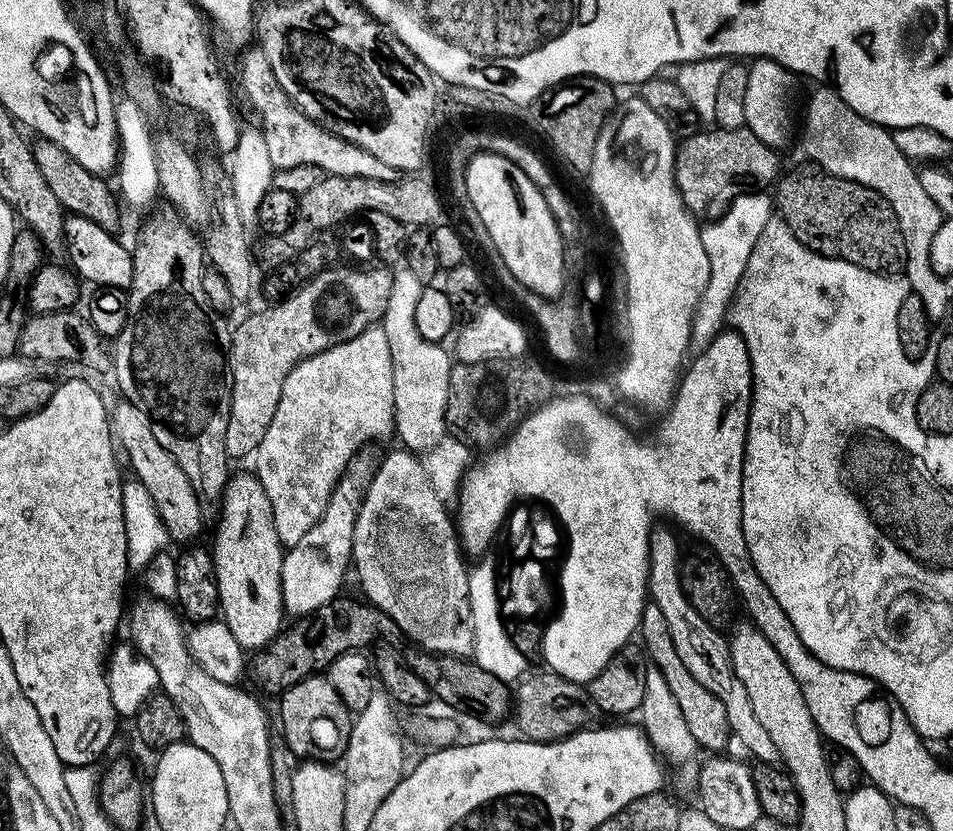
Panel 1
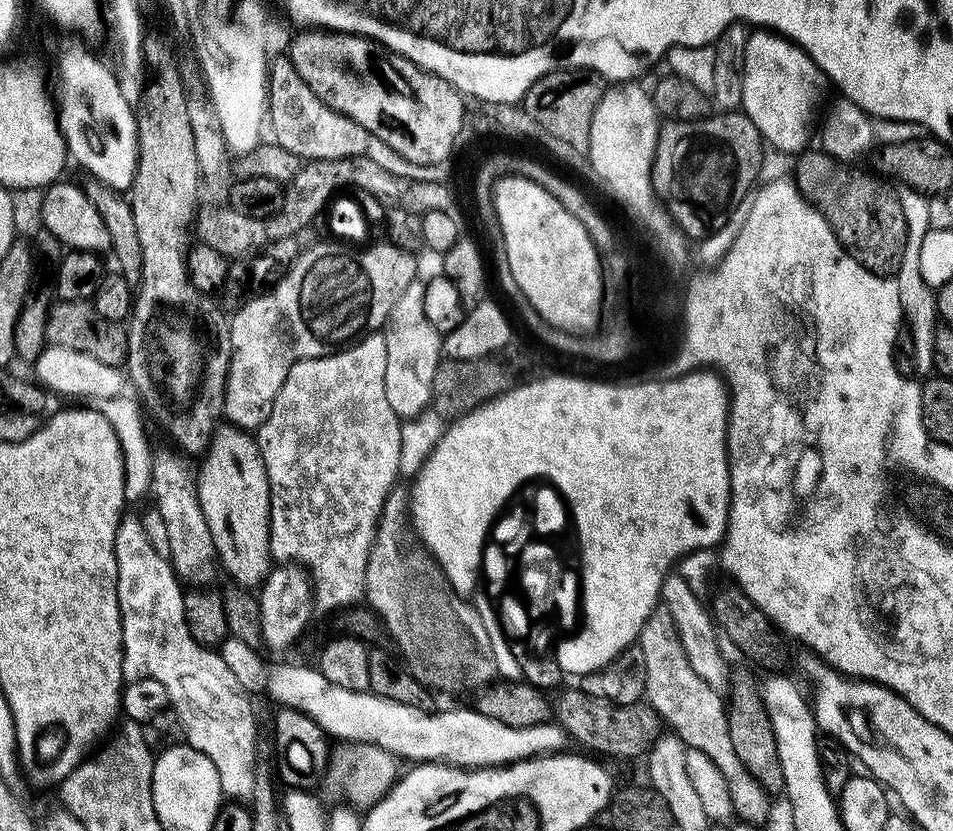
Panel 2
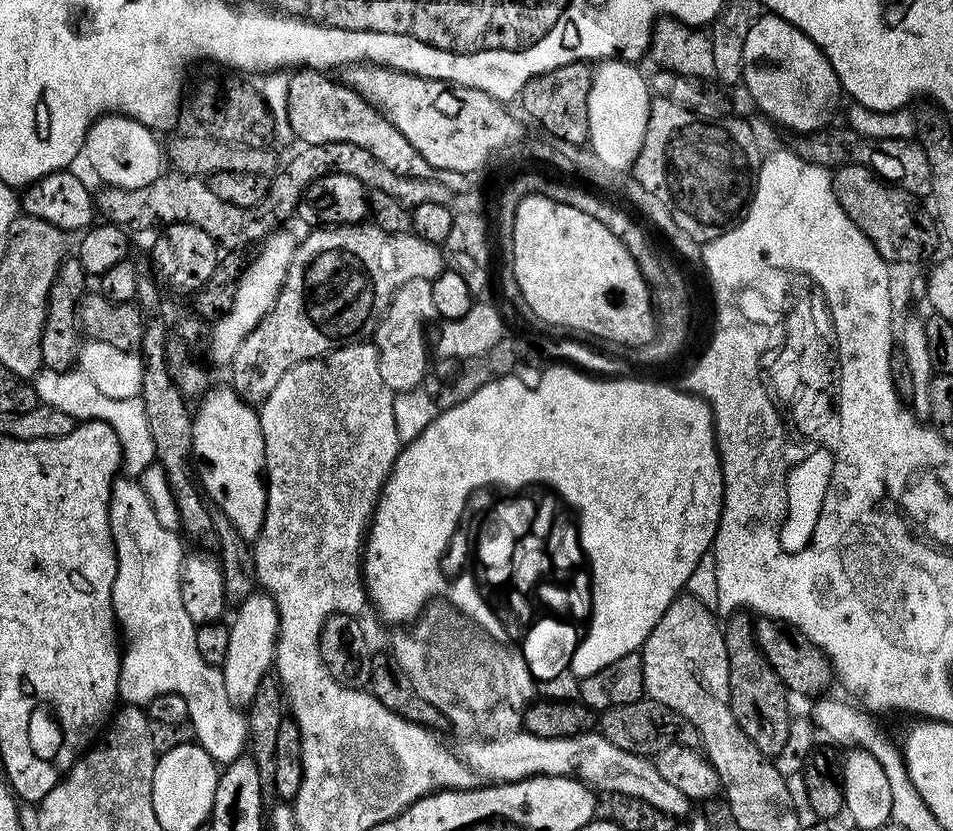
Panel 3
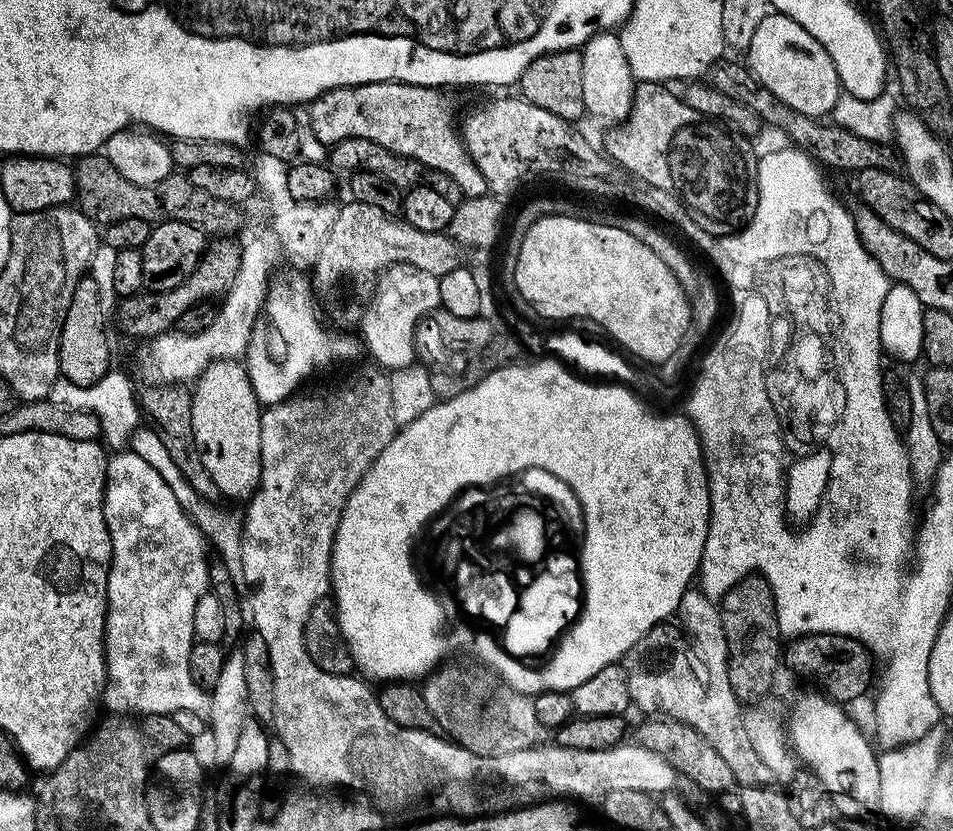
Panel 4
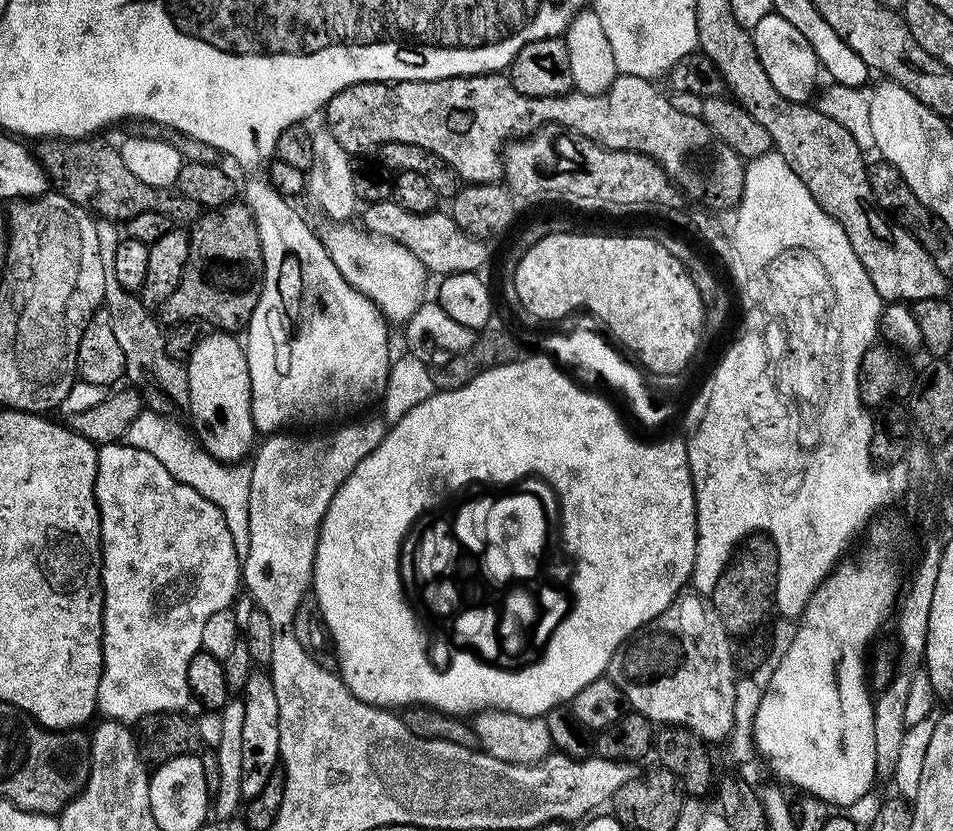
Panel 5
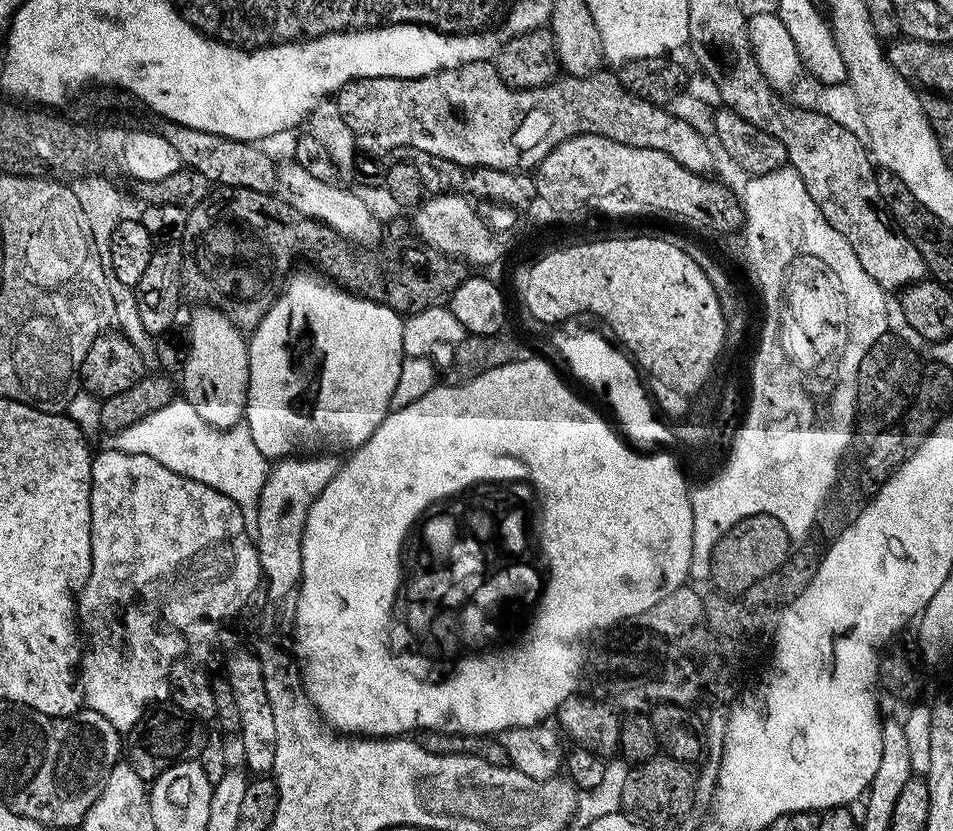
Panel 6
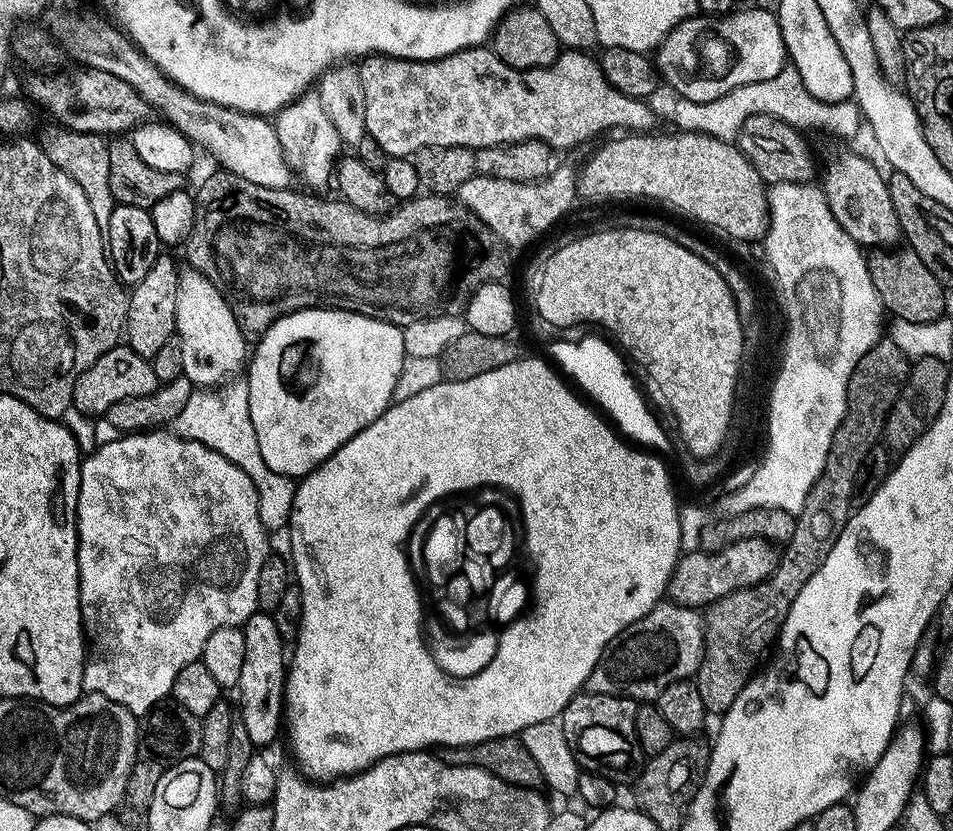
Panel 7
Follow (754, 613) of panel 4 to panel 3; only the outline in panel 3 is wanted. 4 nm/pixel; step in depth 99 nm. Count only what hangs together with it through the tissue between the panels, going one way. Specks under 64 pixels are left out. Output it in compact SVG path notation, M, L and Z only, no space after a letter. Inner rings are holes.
M736 612L727 620L724 624L724 641L730 682L731 712L739 728L758 746L760 752L769 758L775 758L788 740L792 719L792 712L789 712L786 700L787 688L774 674L756 644L755 625L751 615L746 612Z

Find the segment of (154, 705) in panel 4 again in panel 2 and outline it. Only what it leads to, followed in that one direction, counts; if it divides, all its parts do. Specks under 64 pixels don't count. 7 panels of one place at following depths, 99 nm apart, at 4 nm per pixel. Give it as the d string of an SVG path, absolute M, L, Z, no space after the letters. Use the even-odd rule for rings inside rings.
M121 519L116 535L116 561L118 562L118 594L120 598L120 621L124 639L124 674L128 682L149 680L163 684L168 701L177 718L182 722L185 743L204 753L216 763L220 786L229 797L244 798L254 787L256 761L256 720L249 693L235 680L219 651L204 648L191 637L187 629L184 611L184 595L181 581L172 570L172 565L155 548L153 537L144 529L144 520Z

